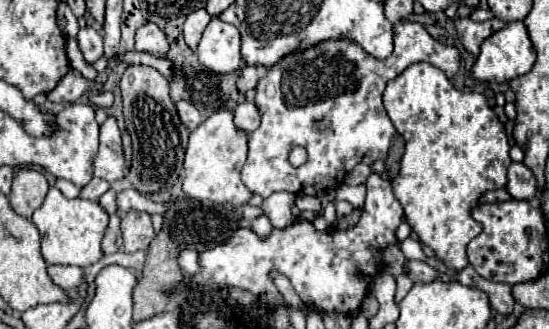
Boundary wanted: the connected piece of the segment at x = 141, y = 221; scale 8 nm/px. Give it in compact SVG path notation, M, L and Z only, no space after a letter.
M130 211L126 215L122 215L122 239L124 239L124 251L126 253L134 253L134 251L146 251L150 241L154 239L154 229L150 223L150 215L148 213L138 213L138 211Z

